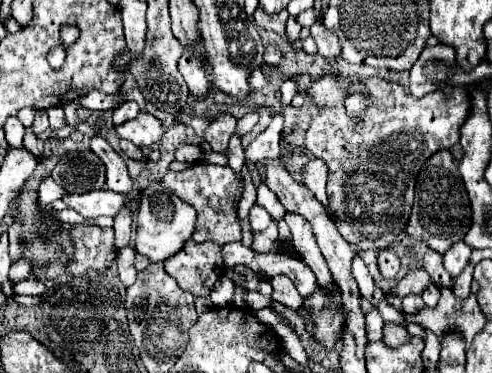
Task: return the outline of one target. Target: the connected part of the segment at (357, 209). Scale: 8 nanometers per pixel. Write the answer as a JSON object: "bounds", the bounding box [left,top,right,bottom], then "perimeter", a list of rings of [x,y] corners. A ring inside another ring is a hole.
{"bounds":[305,74,471,250],"perimeter":[[[355,74],[349,78],[351,84],[347,88],[341,88],[335,76],[323,76],[305,90],[313,94],[319,106],[319,114],[313,116],[307,130],[305,148],[329,168],[329,208],[337,216],[337,228],[345,240],[357,244],[361,250],[383,250],[407,226],[415,180],[423,160],[435,150],[451,148],[459,142],[461,126],[471,114],[469,86],[437,90],[417,100],[405,94],[399,84],[391,84],[375,74]],[[361,82],[365,88],[359,86]],[[353,90],[363,90],[373,100],[361,124],[355,124],[345,114],[345,96]]]}

